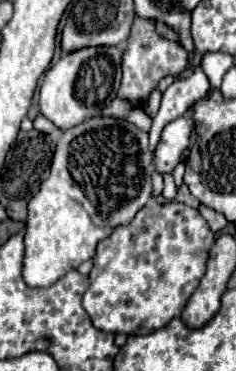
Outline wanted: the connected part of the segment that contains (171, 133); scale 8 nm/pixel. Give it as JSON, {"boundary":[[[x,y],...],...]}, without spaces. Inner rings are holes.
{"boundary":[[[180,116],[180,118],[168,122],[168,126],[164,126],[160,144],[154,154],[156,170],[160,174],[174,170],[174,166],[180,160],[180,154],[190,144],[190,134],[192,134],[192,124],[184,116]]]}

